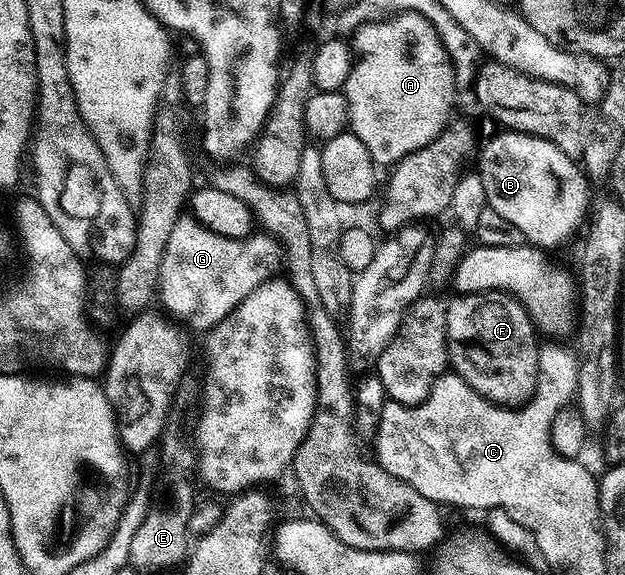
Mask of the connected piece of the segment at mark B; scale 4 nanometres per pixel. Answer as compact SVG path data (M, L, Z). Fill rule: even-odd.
M509 129L500 133L504 134L494 135L478 150L478 173L486 188L487 209L518 228L525 243L537 248L562 245L580 225L585 225L590 210L590 183L583 169L577 159L550 144L550 140Z

